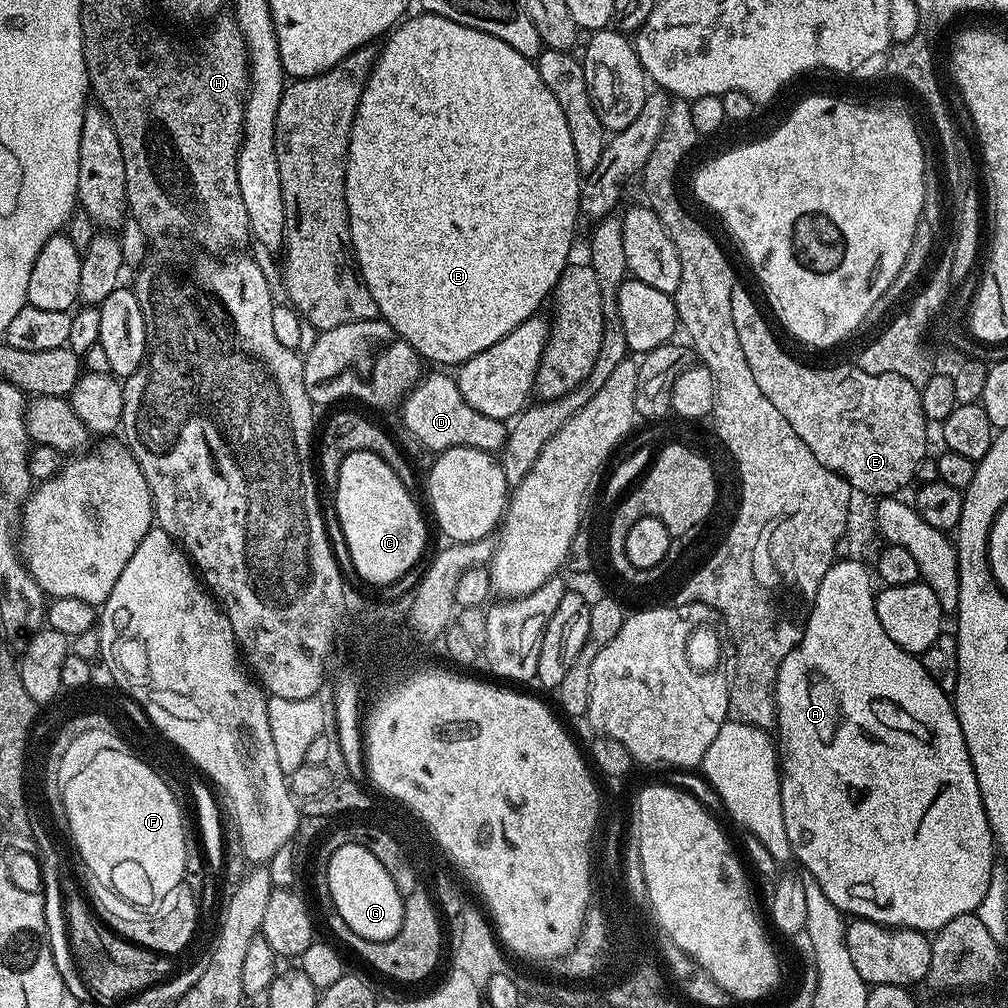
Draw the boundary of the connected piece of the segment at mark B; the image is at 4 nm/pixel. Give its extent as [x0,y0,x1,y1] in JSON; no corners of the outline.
[346,15,582,366]

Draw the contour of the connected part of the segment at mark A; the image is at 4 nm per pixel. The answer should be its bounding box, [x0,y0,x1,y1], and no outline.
[775,558,998,934]

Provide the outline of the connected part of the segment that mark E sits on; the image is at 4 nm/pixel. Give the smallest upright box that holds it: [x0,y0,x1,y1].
[730,286,930,498]

